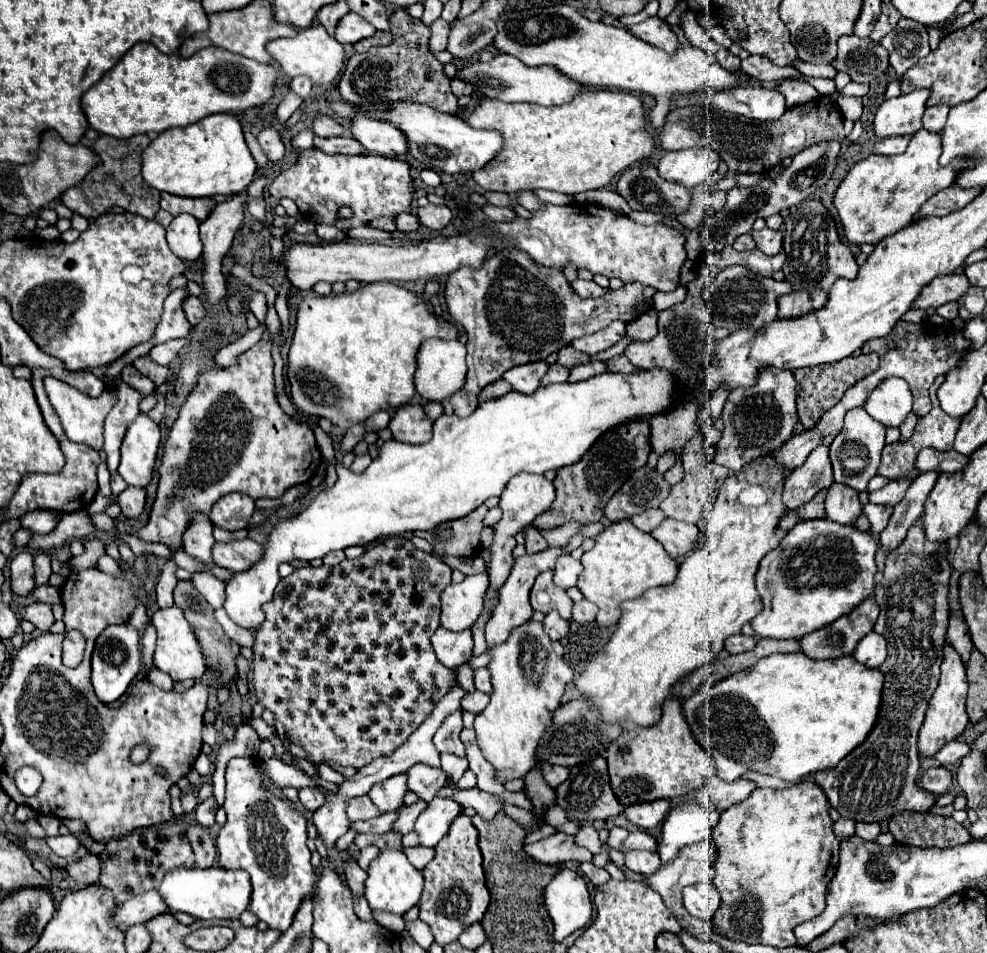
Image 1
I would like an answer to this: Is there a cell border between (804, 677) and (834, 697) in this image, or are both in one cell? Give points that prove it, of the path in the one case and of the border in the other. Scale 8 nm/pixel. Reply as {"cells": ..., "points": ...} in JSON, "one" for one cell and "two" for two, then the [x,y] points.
{"cells":"one","points":[[819,687]]}

